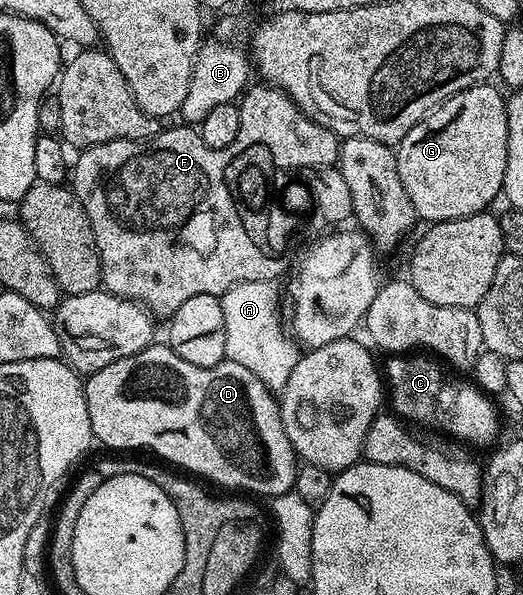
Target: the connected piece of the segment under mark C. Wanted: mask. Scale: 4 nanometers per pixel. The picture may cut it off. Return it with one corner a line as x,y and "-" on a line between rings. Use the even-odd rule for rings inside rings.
398,352
387,358
390,359
386,366
384,362
384,390
388,395
389,409
397,417
415,427
427,426
430,430
439,430
447,439
471,447
486,446
497,436
495,399
478,389
469,377
459,376
437,357
422,352

